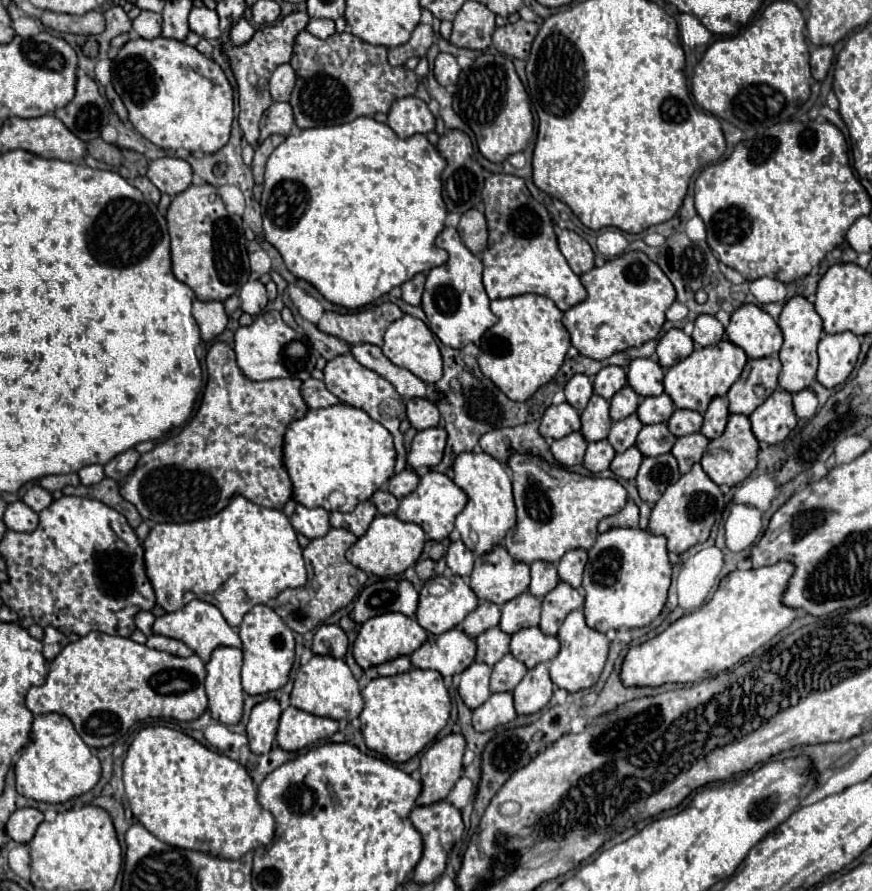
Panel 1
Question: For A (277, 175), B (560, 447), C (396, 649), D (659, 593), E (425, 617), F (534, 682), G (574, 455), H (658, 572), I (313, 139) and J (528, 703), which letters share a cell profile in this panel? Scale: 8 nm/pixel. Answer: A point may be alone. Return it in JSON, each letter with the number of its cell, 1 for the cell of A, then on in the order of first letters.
{"A":1,"B":2,"C":3,"D":4,"E":5,"F":6,"G":2,"H":4,"I":1,"J":6}

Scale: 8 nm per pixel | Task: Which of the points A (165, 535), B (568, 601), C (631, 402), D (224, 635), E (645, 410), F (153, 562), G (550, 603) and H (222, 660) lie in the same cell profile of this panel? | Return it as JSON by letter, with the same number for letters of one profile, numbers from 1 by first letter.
{"A":1,"B":2,"C":3,"D":4,"E":5,"F":1,"G":2,"H":6}

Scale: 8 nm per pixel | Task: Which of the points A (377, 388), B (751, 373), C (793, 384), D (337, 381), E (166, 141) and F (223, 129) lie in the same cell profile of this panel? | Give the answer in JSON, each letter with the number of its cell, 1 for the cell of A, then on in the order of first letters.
{"A":1,"B":2,"C":3,"D":1,"E":4,"F":4}

